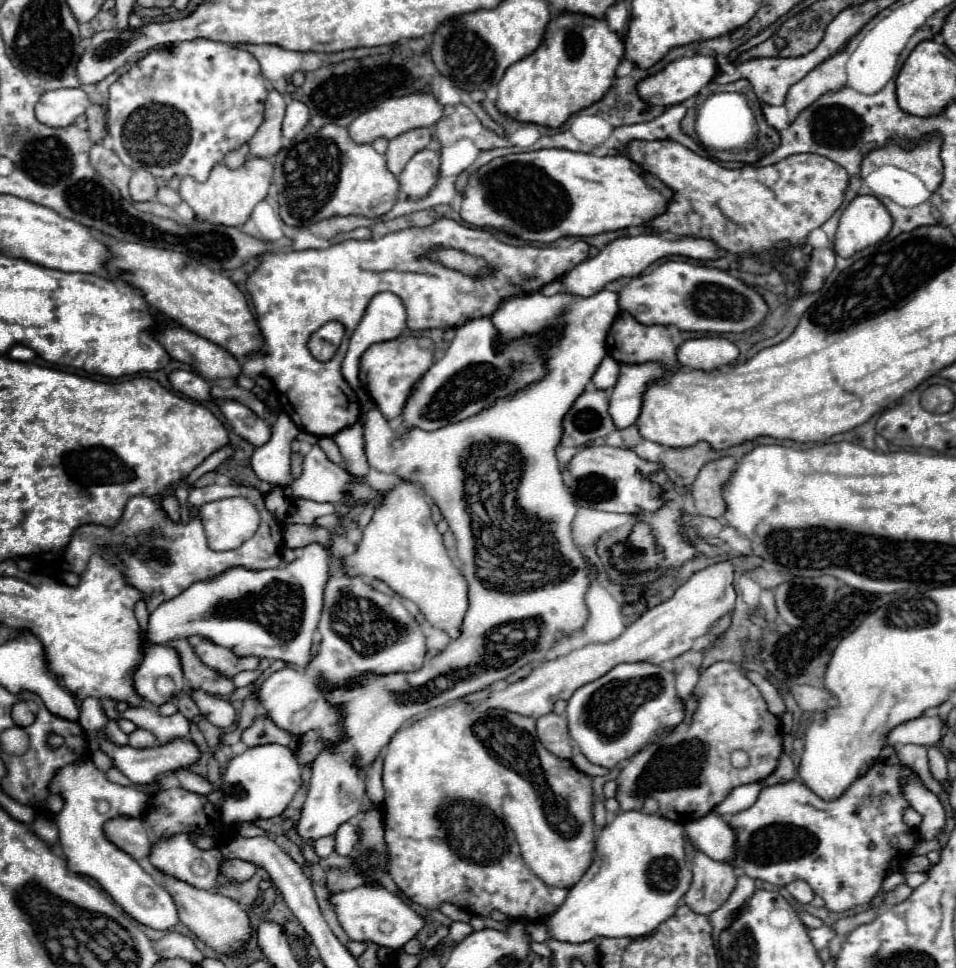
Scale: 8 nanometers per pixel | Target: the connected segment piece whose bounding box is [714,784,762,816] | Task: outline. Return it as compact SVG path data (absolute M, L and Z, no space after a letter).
M746 784L746 786L738 786L738 788L734 788L716 808L714 808L714 812L716 814L720 814L720 816L730 816L730 814L736 814L736 812L742 812L742 810L746 810L746 808L750 808L754 802L756 802L756 798L758 798L758 794L760 794L760 786L758 784Z

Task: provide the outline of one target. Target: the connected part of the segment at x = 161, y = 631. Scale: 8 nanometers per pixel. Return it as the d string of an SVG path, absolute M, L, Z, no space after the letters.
M310 544L306 552L290 564L278 568L262 568L250 570L242 566L234 566L224 570L220 576L194 582L180 596L162 602L148 620L148 640L152 644L166 644L170 640L202 636L218 646L232 650L236 656L256 656L270 660L284 660L296 664L300 668L310 662L312 648L312 632L318 626L322 612L322 594L328 578L328 552L324 546Z

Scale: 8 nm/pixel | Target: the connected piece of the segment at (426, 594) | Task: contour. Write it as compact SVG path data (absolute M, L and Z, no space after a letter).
M400 480L394 488L384 492L382 502L376 506L372 520L366 524L362 532L362 540L358 550L352 556L344 558L344 566L348 574L370 576L386 582L396 594L418 604L426 620L450 634L450 638L458 636L458 626L468 610L468 584L452 566L450 556L442 544L442 534L436 530L434 520L430 518L430 504L426 502L420 486L410 480Z

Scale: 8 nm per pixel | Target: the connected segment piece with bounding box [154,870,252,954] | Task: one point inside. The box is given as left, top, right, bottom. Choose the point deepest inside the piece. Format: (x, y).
(221, 922)

